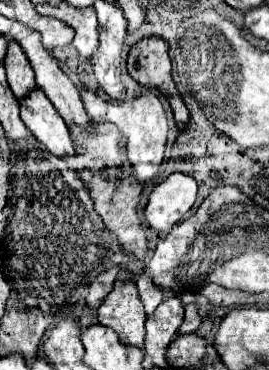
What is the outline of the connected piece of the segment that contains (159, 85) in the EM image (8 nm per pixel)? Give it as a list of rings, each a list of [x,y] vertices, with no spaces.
[[[156,37],[140,41],[132,47],[128,55],[128,71],[134,81],[138,81],[144,87],[158,89],[170,101],[176,125],[180,131],[184,131],[190,123],[190,111],[172,81],[168,45]]]

